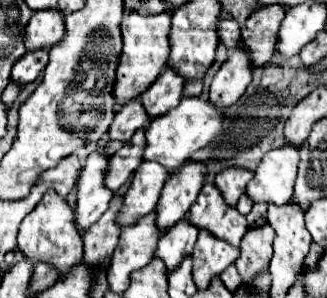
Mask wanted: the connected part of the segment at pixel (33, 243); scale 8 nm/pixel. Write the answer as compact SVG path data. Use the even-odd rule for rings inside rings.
M48 189L44 193L44 197L40 199L40 203L36 205L36 209L30 215L26 215L26 219L22 221L20 235L18 235L18 247L34 263L38 263L38 261L52 263L58 269L60 277L66 275L66 271L68 271L68 267L72 267L72 263L82 261L82 253L84 253L82 237L76 229L74 211L66 203L66 199L60 197L54 189Z

